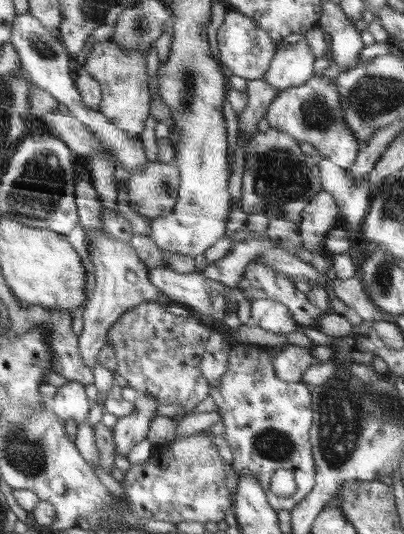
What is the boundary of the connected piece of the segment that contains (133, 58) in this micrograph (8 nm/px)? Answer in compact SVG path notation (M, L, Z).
M113 39L101 41L88 53L86 64L82 67L102 89L102 102L99 111L119 129L130 137L138 137L144 130L151 99L148 85L147 66L144 55L137 51L123 51L113 43Z

